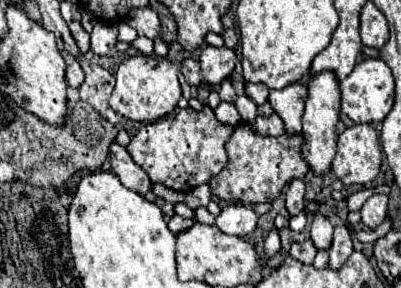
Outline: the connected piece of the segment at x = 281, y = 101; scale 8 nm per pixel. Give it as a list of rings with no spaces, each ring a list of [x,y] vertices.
[[[299,83],[269,93],[269,103],[273,111],[283,119],[285,131],[289,135],[301,135],[301,117],[305,109],[305,99],[307,99],[307,87]]]

